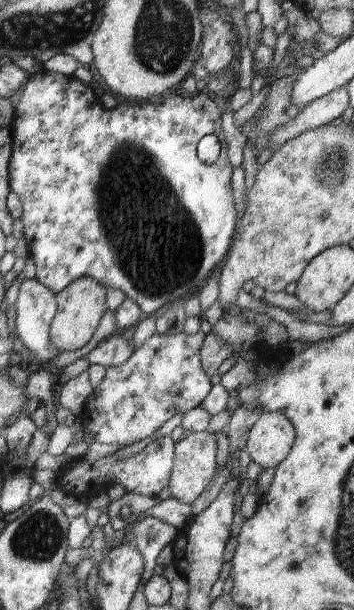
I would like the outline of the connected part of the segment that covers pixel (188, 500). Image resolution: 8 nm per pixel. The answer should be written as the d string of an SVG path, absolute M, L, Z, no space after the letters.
M193 432L175 444L175 459L169 480L172 496L183 503L191 505L207 489L218 470L217 441L215 433Z

